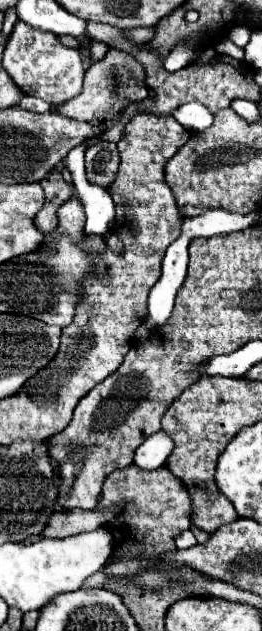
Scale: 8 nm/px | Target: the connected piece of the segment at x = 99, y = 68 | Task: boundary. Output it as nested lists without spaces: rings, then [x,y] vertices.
[[[110,48],[104,60],[100,60],[100,62],[96,62],[96,64],[92,64],[88,68],[88,72],[84,76],[84,88],[82,88],[82,92],[76,98],[72,98],[72,100],[56,106],[56,110],[62,116],[68,116],[68,118],[80,120],[80,122],[90,122],[90,124],[100,124],[102,120],[118,120],[120,118],[122,102],[118,102],[118,98],[112,92],[112,80],[110,80],[110,72],[108,72],[112,66],[118,66],[118,64],[130,64],[134,68],[134,74],[138,76],[138,80],[146,78],[142,64],[138,64],[130,54],[126,54],[122,50],[116,50],[116,48]]]

